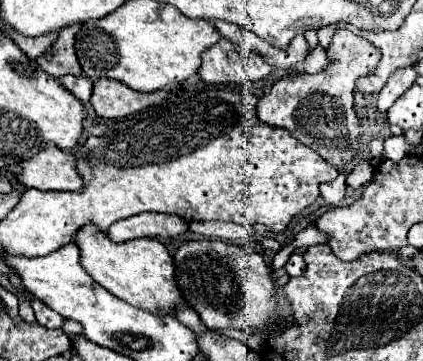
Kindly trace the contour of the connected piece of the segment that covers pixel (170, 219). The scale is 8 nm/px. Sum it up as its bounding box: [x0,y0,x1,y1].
[107,213,189,243]

